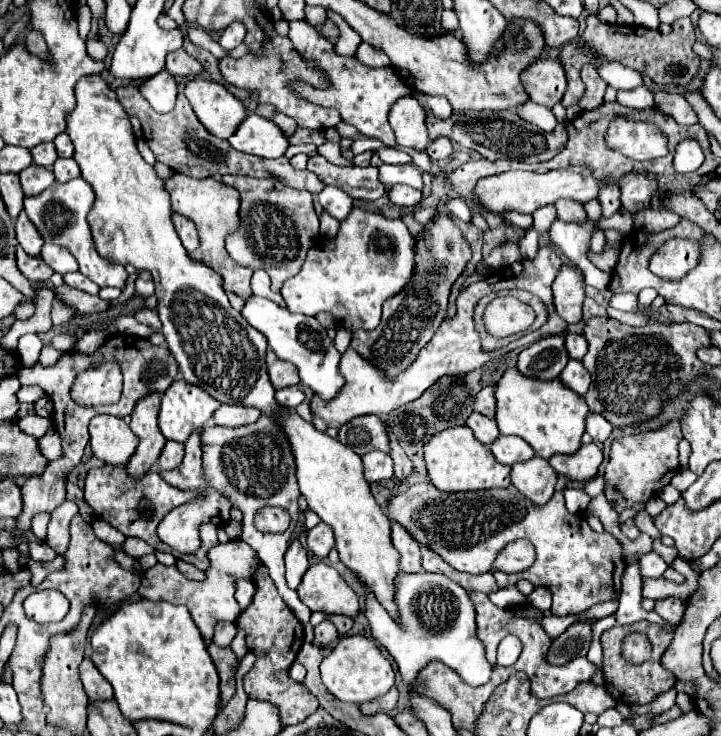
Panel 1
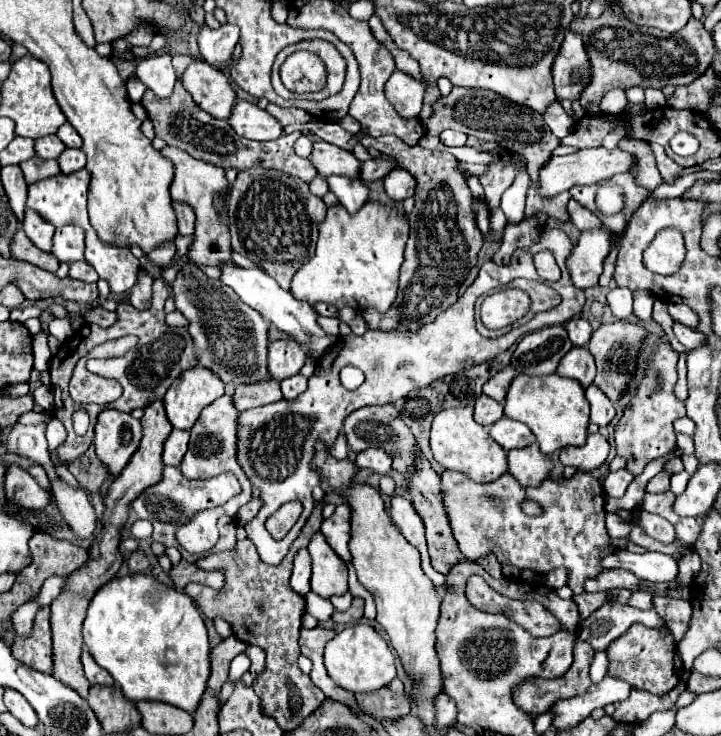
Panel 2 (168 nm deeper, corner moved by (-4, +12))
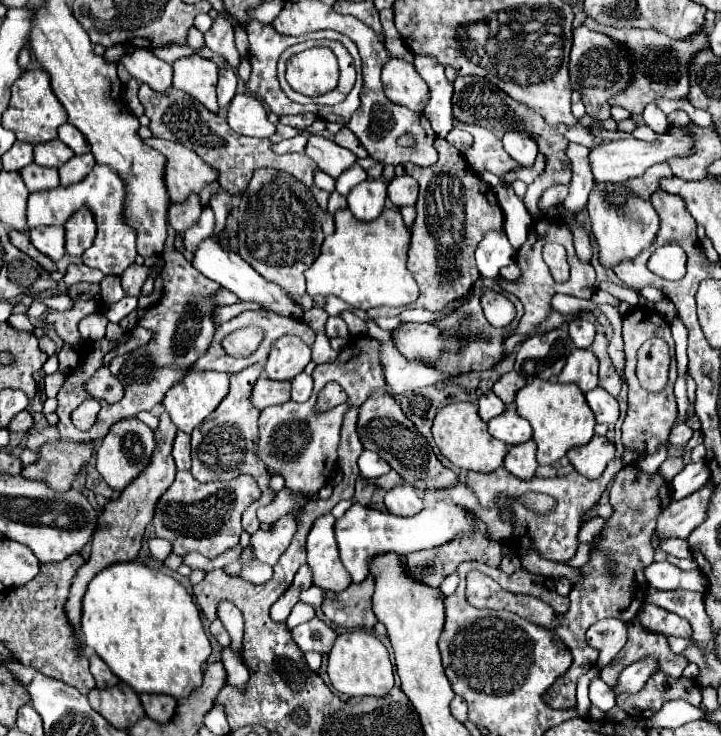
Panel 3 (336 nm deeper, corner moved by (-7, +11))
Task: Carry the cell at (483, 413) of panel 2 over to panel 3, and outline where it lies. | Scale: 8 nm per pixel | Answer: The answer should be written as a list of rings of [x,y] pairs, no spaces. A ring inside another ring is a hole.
[[[493,391],[485,393],[483,397],[479,397],[479,417],[483,421],[489,421],[489,419],[501,415],[503,411],[505,411],[505,405]]]

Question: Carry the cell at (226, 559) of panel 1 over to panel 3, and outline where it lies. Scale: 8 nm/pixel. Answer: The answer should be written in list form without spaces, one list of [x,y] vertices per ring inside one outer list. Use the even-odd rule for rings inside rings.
[[[251,557],[247,563],[243,563],[243,569],[241,569],[239,577],[259,585],[269,581],[273,577],[273,569],[269,565],[259,563],[255,557]]]

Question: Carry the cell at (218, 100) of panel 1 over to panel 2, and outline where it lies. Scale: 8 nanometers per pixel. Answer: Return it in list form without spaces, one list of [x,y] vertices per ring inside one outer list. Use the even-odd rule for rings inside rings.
[[[192,62],[182,76],[182,84],[202,110],[214,118],[228,120],[236,104],[236,92],[220,70],[208,62]]]

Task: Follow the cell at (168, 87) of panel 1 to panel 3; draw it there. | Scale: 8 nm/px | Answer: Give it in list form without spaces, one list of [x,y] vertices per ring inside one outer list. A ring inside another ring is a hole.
[[[135,49],[131,55],[123,59],[123,65],[133,79],[149,85],[155,91],[165,91],[171,87],[173,67],[161,61],[149,49]]]

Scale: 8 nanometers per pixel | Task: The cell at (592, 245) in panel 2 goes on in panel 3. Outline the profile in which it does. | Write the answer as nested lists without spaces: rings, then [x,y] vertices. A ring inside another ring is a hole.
[[[595,183],[589,195],[589,215],[593,223],[593,235],[597,239],[599,259],[603,267],[615,267],[623,259],[637,257],[643,249],[651,247],[655,241],[655,233],[659,231],[659,215],[651,205],[651,199],[643,199],[639,195],[625,195],[623,203],[617,205],[617,189],[619,185],[607,187],[605,183]]]

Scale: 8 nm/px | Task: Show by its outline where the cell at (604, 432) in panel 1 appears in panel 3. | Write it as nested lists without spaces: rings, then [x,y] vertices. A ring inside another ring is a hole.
[[[595,387],[589,393],[585,393],[585,399],[595,413],[597,423],[609,423],[613,425],[619,419],[619,403],[613,395],[609,395],[605,389]]]

